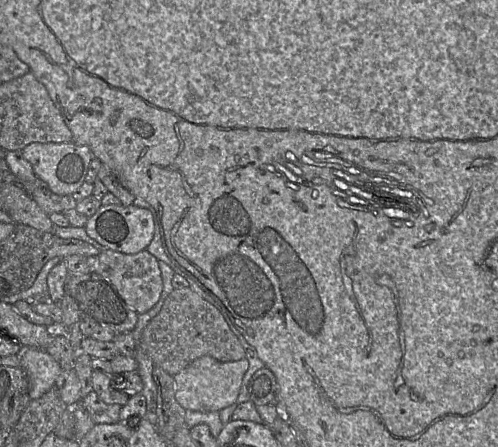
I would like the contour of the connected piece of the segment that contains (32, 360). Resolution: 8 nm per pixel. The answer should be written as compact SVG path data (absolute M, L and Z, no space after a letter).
M24 349L20 361L20 367L28 378L30 400L40 398L54 387L62 371L60 365L44 349Z

